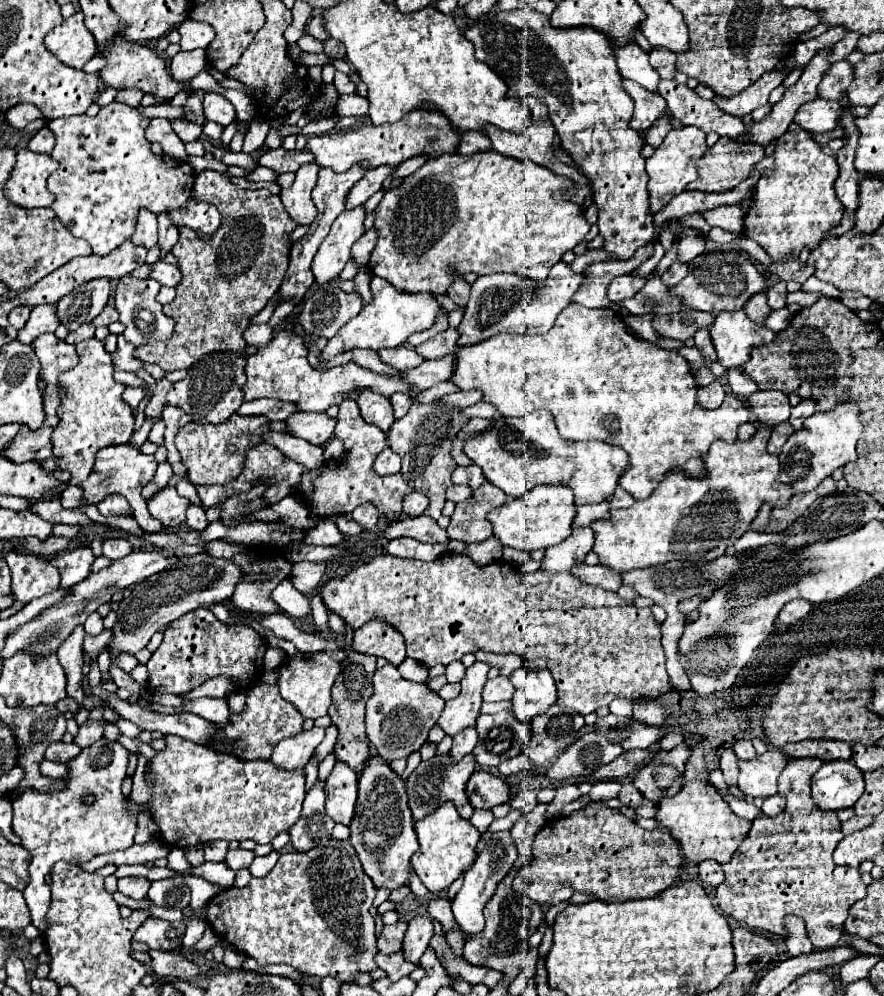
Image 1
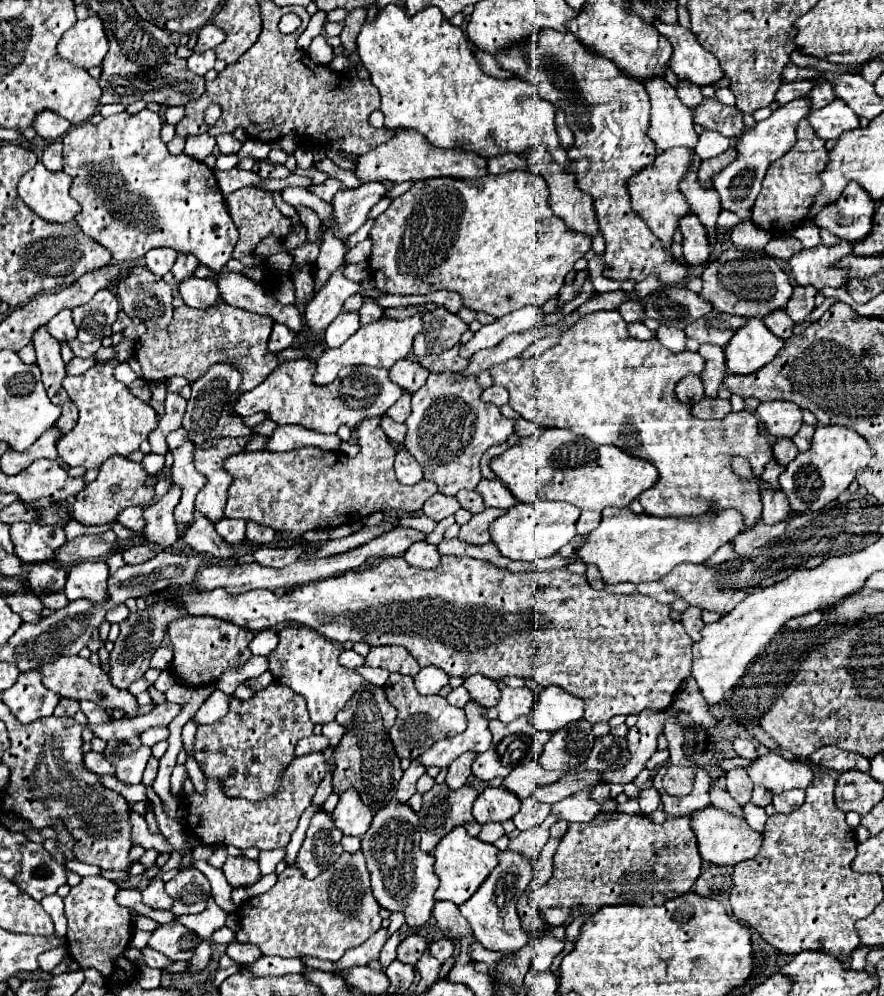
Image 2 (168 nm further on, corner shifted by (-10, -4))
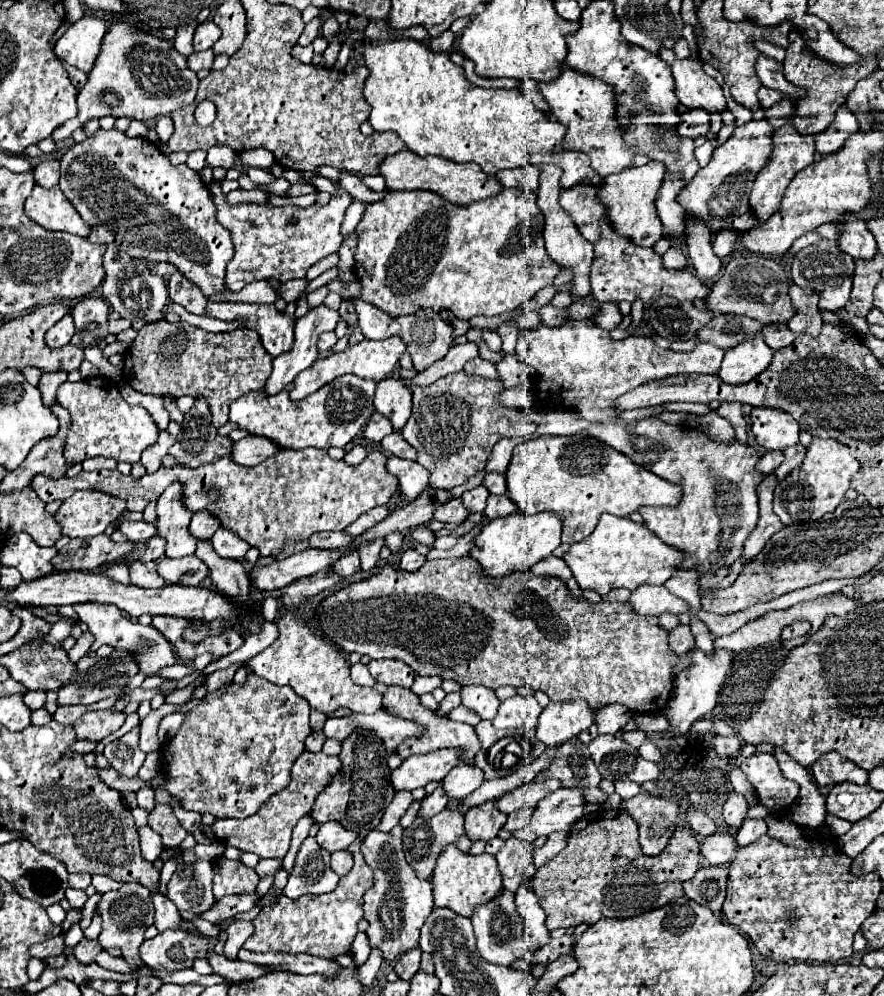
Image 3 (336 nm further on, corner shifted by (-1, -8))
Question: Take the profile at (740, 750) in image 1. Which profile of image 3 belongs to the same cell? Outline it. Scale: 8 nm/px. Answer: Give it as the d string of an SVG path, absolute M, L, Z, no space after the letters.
M715 737L713 749L719 753L719 757L737 757L741 741L737 737Z

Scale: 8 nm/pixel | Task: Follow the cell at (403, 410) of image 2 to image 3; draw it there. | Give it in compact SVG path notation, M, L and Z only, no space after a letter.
M373 413L373 415L371 415L371 421L369 421L367 427L365 427L365 437L367 437L369 441L379 443L379 441L381 441L385 435L389 435L391 431L393 431L391 419L387 419L385 415Z

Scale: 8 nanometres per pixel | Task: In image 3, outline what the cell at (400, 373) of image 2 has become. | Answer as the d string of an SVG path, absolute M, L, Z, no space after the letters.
M387 377L377 383L375 409L391 419L395 431L401 431L411 415L411 389L401 377Z

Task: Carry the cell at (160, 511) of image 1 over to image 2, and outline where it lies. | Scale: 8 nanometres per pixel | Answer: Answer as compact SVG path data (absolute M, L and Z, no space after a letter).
M196 515L196 523L188 527L188 531L184 533L184 543L188 543L198 553L212 553L216 559L222 559L222 561L244 553L224 543L224 539L220 539L220 535L214 531L214 525L208 523L204 515Z

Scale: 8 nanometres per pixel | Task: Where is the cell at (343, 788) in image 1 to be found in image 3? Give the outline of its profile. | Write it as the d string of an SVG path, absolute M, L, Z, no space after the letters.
M323 823L319 827L319 833L317 833L317 843L327 849L329 853L333 851L339 851L339 849L347 849L355 839L357 839L357 833L355 831L347 831L341 827L341 823Z

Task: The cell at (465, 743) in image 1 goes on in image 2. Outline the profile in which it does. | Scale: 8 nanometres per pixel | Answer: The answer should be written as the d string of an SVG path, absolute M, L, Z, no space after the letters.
M468 751L468 755L460 755L460 757L454 759L452 765L448 767L446 785L448 785L452 791L456 791L458 787L462 787L462 785L468 781L468 777L472 775L472 773L470 773L470 763L472 763L474 757L476 757L476 755L472 755L472 753Z

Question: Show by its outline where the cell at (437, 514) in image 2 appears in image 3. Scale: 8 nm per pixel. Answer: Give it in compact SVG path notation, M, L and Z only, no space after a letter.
M449 499L447 503L443 503L443 507L435 509L433 519L443 521L443 523L461 523L467 517L467 509L463 507L461 499Z

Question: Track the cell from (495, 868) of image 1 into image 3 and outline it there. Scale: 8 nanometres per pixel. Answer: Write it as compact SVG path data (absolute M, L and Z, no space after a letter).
M507 889L499 891L499 895L491 903L481 903L479 907L475 907L475 911L471 913L471 921L473 921L473 929L475 929L475 939L477 939L477 951L489 963L509 967L515 959L529 961L533 951L539 947L527 935L523 917L519 915L517 905L515 905L515 895L511 895L511 891L507 891Z

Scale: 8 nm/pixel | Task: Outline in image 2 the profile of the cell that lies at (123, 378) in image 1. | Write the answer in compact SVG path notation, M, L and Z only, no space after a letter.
M120 363L116 369L114 369L114 377L118 381L122 381L124 385L130 385L134 379L136 379L136 373L130 369L128 363Z

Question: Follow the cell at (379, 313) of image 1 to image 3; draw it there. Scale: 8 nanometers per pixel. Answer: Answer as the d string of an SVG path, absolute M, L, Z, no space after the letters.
M393 335L393 337L387 337L383 341L373 341L373 339L363 339L361 343L357 345L349 345L345 351L339 351L339 353L331 353L329 357L325 359L317 359L309 369L305 369L303 373L297 375L295 379L295 389L291 391L291 399L293 401L299 401L299 399L305 399L307 395L315 393L317 389L321 389L323 385L327 385L329 381L333 381L335 377L339 375L345 375L345 373L353 373L353 375L359 375L363 379L373 379L373 381L381 381L385 377L389 377L389 373L395 369L401 353L405 351L405 341L399 337L399 335Z

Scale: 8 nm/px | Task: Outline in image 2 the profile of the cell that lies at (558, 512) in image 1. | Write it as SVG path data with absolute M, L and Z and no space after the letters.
M536 501L532 505L516 503L490 527L492 541L496 543L500 555L512 561L538 561L554 555L560 547L576 537L576 521L580 509L566 501Z

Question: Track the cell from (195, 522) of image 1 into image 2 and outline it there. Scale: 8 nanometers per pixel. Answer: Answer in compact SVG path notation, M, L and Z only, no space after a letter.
M222 519L214 527L226 543L230 545L246 543L246 521L244 519Z

